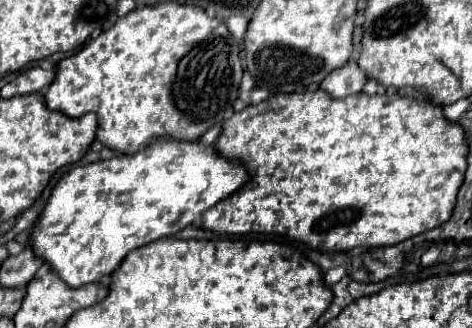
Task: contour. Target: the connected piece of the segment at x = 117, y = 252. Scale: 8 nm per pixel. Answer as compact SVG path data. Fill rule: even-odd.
M156 142L134 156L118 156L86 166L76 166L62 174L58 184L52 188L50 198L32 226L28 246L50 266L68 286L78 288L108 278L114 268L124 260L124 256L144 244L154 240L174 236L188 224L196 222L208 208L212 208L222 198L236 192L248 174L244 166L236 162L226 162L216 154L212 146L202 146L196 142Z

